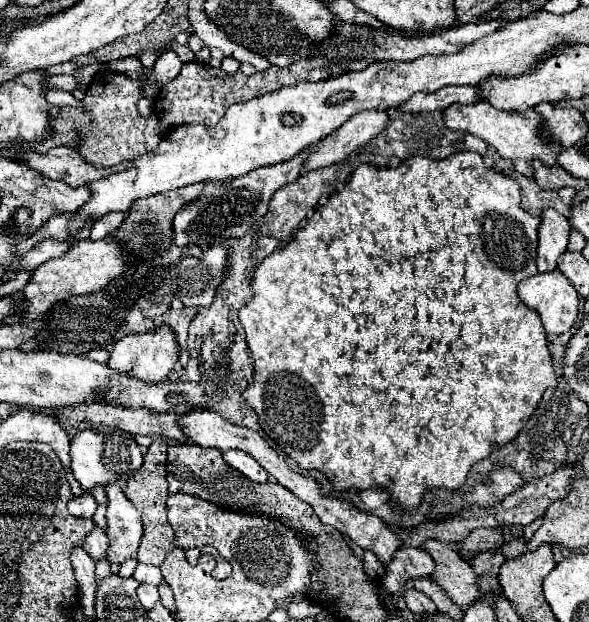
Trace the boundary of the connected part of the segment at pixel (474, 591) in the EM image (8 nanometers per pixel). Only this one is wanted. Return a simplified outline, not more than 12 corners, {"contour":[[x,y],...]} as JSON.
{"contour":[[426,541],[430,575],[458,605],[480,597],[476,573],[448,543]]}

